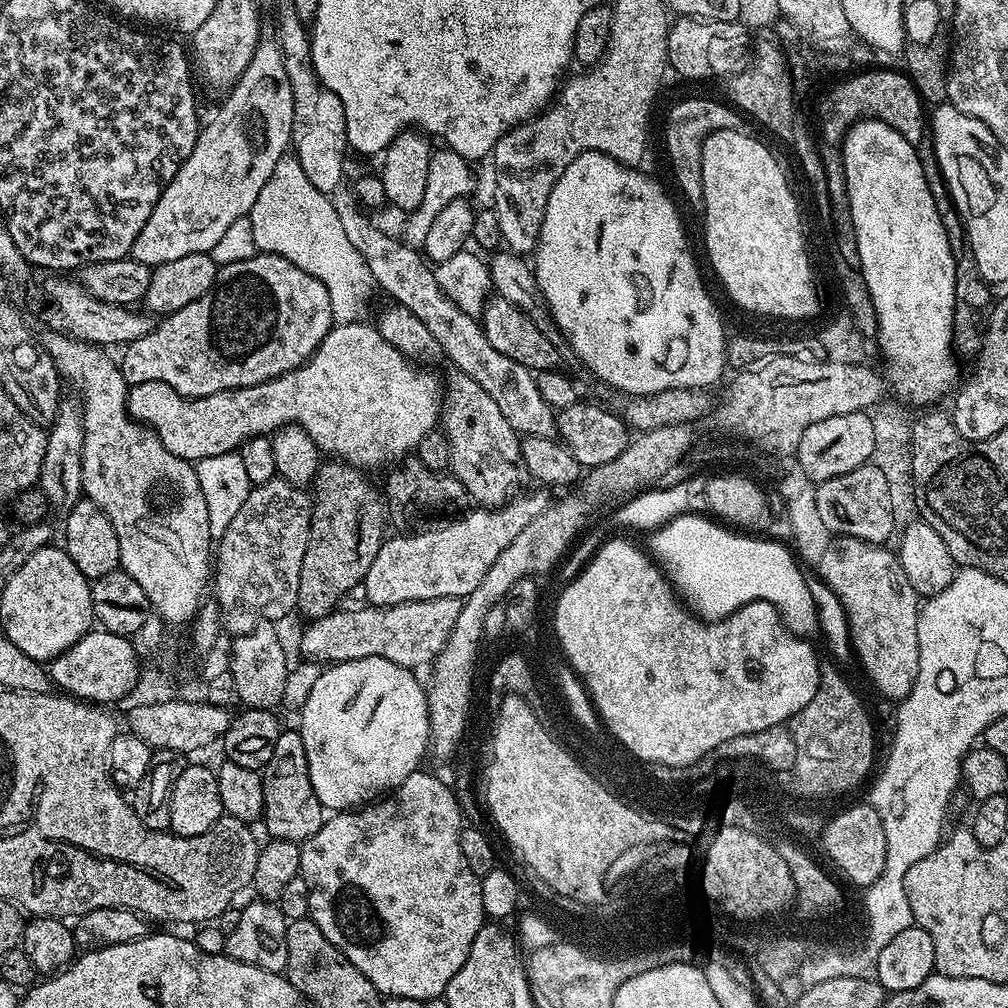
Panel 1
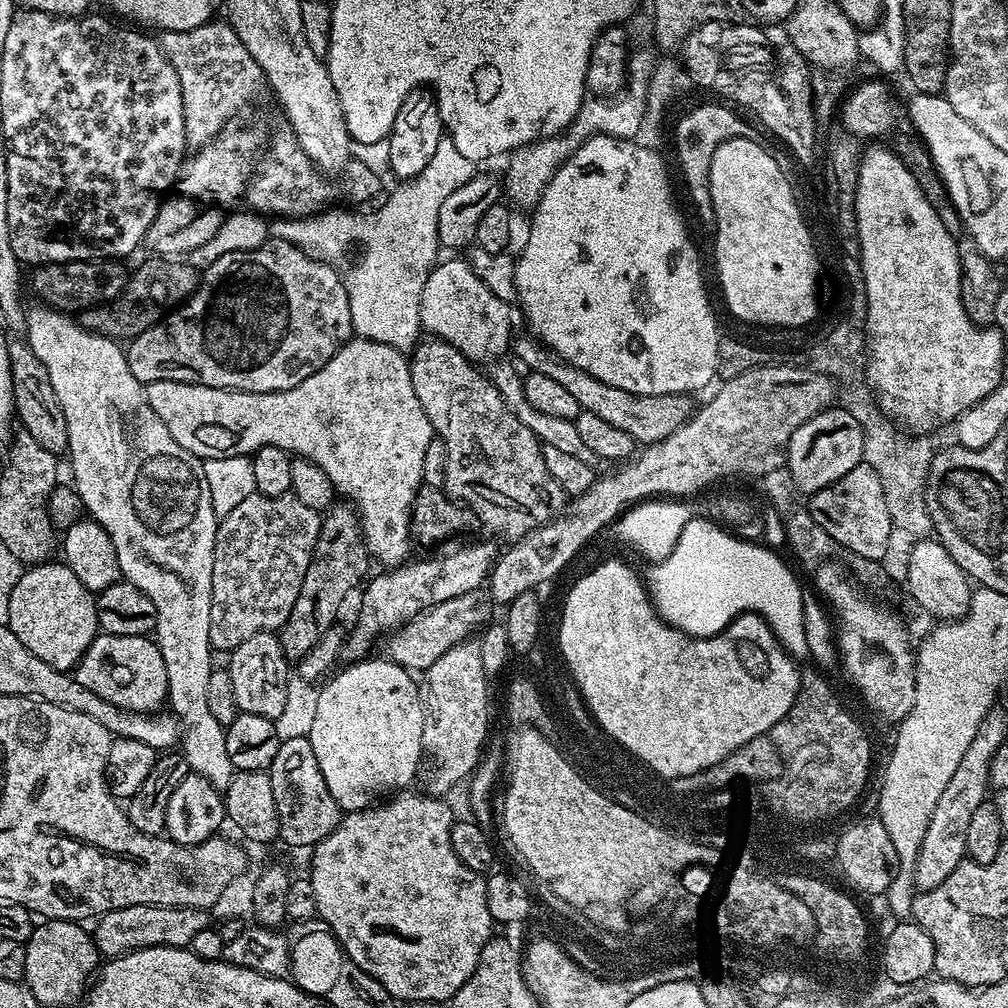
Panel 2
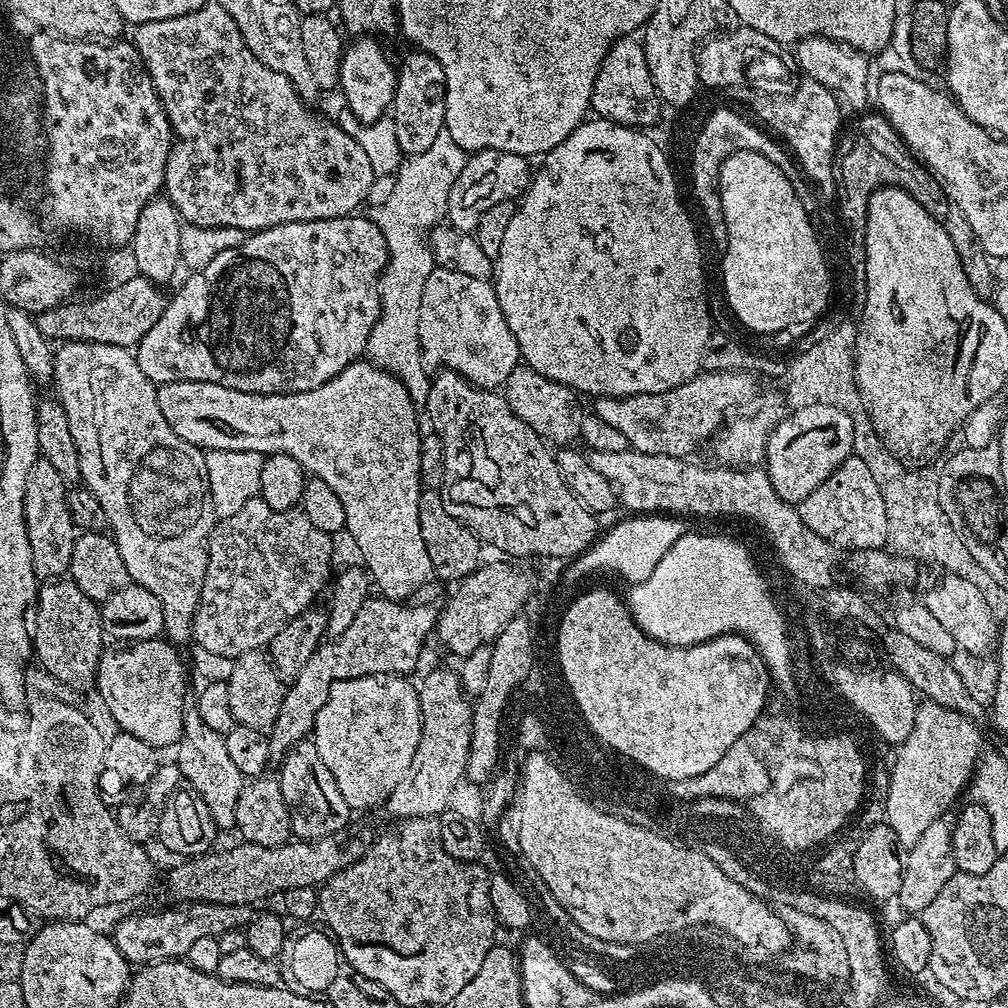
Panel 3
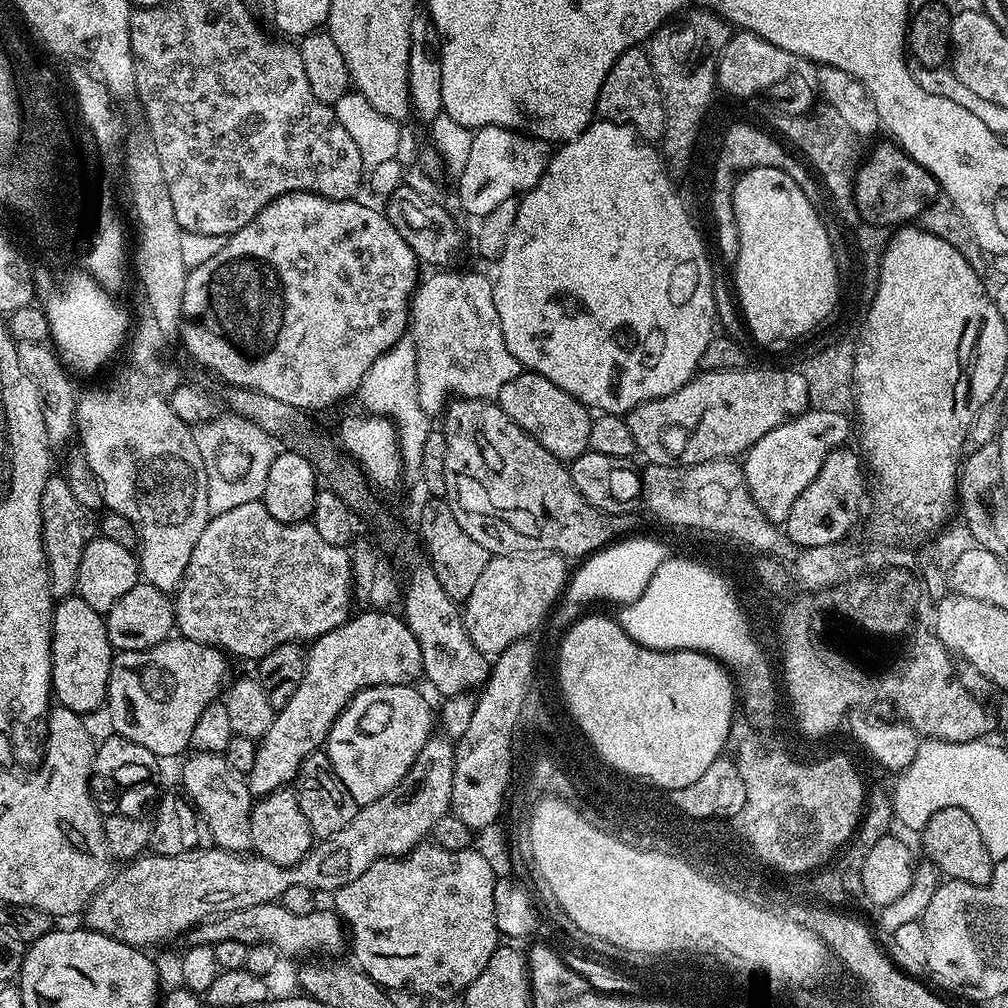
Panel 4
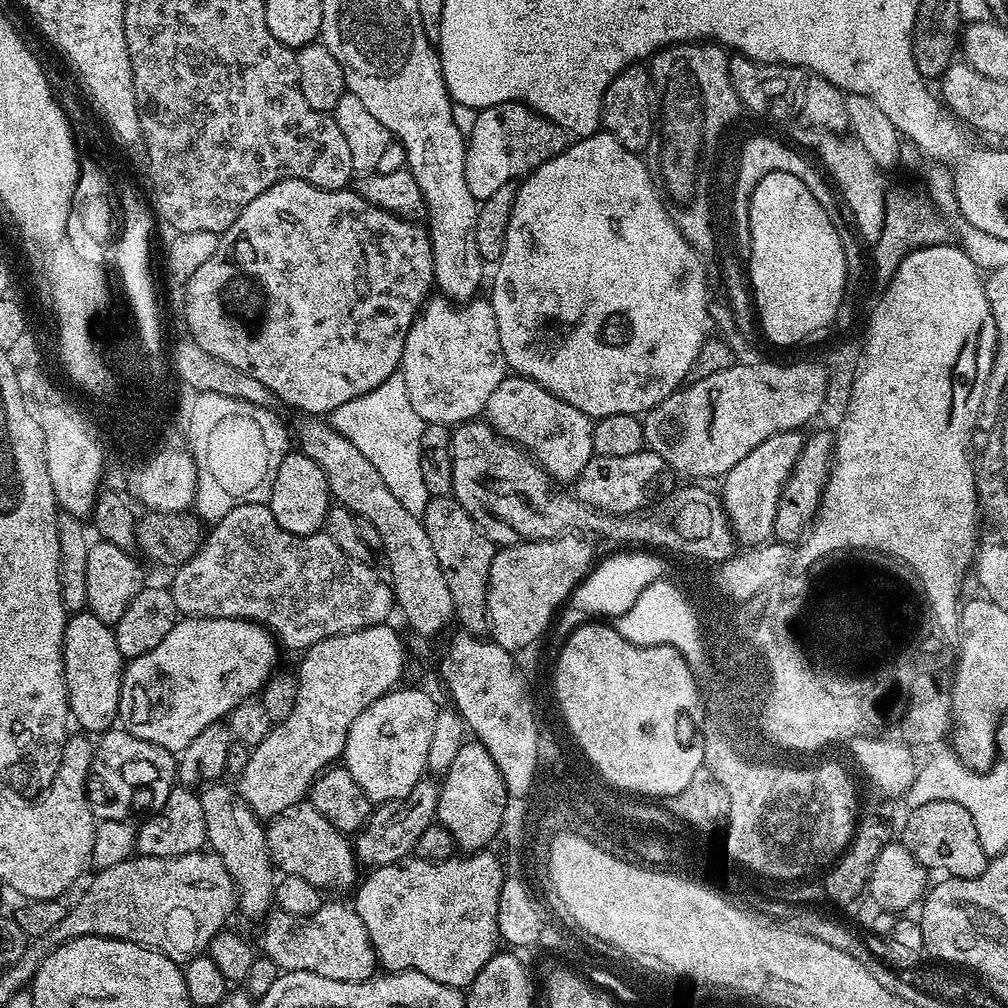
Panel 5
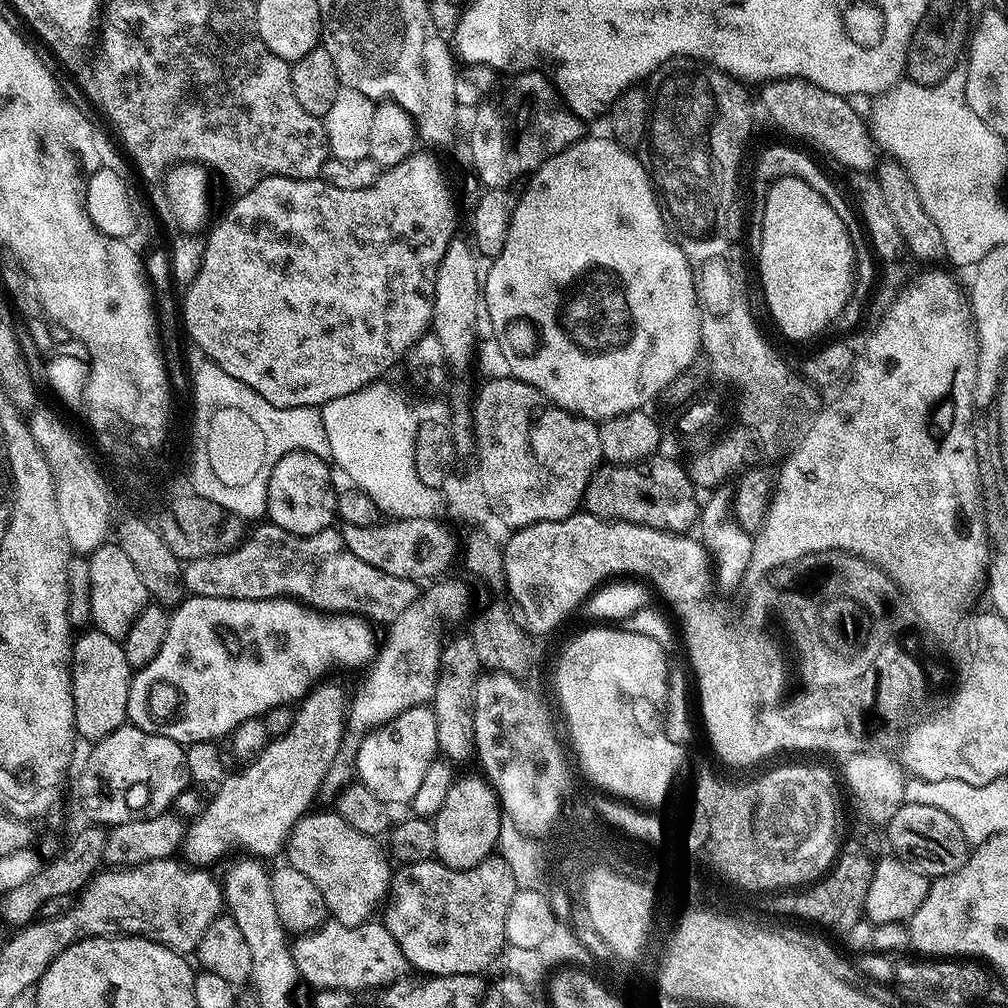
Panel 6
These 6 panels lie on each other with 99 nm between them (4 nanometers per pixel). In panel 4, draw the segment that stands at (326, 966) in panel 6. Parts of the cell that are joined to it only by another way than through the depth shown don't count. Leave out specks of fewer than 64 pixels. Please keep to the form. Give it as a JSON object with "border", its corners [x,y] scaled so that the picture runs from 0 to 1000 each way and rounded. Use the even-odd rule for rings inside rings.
{"border":[[[276,895],[269,897],[261,897],[260,899],[244,899],[244,903],[232,903],[231,905],[223,905],[211,912],[204,913],[200,917],[194,918],[189,925],[186,926],[186,936],[191,937],[207,937],[214,938],[216,935],[224,935],[231,933],[232,935],[240,935],[245,938],[255,936],[270,937],[275,941],[279,949],[284,948],[306,948],[302,950],[310,950],[313,944],[318,944],[318,949],[333,950],[337,943],[343,940],[343,921],[332,904],[314,903],[308,907],[288,907],[288,903],[284,903]]]}

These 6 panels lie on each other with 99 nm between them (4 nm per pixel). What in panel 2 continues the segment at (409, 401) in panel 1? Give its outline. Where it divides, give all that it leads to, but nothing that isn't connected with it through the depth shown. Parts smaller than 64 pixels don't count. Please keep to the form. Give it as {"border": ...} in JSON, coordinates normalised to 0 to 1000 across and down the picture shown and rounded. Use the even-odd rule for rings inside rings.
{"border":[[[346,335],[327,355],[327,359],[323,359],[323,363],[319,363],[319,367],[308,371],[308,375],[296,379],[296,383],[292,383],[288,387],[280,387],[279,389],[232,389],[228,385],[209,385],[203,381],[158,377],[146,381],[145,388],[149,407],[153,407],[153,411],[157,411],[157,415],[161,415],[161,420],[165,423],[165,427],[169,427],[173,438],[177,438],[177,442],[185,442],[185,446],[188,446],[188,450],[197,452],[201,457],[211,456],[212,454],[232,454],[233,452],[249,453],[250,449],[260,446],[260,442],[276,442],[291,453],[312,458],[312,462],[319,462],[323,474],[327,474],[330,485],[336,491],[338,488],[342,492],[338,493],[353,505],[353,511],[357,514],[357,529],[361,531],[361,541],[365,543],[366,553],[372,559],[374,556],[377,562],[392,562],[402,559],[407,552],[405,536],[407,540],[409,499],[413,493],[413,488],[419,483],[419,454],[423,450],[423,442],[427,442],[427,438],[431,436],[427,415],[423,415],[423,411],[419,407],[419,399],[415,399],[415,391],[411,391],[405,359],[406,354],[396,345],[388,345],[370,337]]]}

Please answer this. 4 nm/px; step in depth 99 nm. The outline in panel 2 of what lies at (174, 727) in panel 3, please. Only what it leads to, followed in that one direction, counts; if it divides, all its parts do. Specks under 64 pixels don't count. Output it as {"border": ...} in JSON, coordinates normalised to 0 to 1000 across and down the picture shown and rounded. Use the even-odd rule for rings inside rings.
{"border":[[[96,629],[93,637],[75,658],[73,670],[85,685],[113,696],[121,704],[158,706],[167,692],[165,665],[154,634],[147,631],[108,631]]]}

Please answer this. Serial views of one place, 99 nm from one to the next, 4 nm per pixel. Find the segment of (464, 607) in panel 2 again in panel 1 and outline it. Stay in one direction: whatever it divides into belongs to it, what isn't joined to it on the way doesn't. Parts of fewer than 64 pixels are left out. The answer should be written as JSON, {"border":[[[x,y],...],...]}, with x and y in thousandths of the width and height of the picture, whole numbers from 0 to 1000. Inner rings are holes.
{"border":[[[457,592],[427,593],[426,595],[412,595],[411,597],[399,597],[398,599],[382,599],[380,601],[360,601],[361,603],[345,603],[328,607],[326,611],[320,611],[309,616],[306,624],[298,631],[299,652],[307,656],[328,657],[338,659],[355,653],[383,653],[400,663],[417,665],[417,662],[428,660],[429,656],[440,642],[446,633],[446,625],[450,625],[450,617],[454,617]]]}

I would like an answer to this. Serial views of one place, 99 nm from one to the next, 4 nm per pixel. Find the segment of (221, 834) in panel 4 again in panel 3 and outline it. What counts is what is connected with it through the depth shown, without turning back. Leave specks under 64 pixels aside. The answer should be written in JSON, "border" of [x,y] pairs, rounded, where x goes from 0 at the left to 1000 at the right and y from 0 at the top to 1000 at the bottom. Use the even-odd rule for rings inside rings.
{"border":[[[187,704],[183,707],[183,726],[178,738],[174,739],[174,746],[173,757],[179,762],[182,777],[198,790],[200,796],[204,796],[206,810],[212,812],[215,822],[233,822],[236,792],[240,788],[244,772],[228,753],[223,731],[208,724],[208,720],[204,720],[204,716],[196,712],[194,705]]]}

